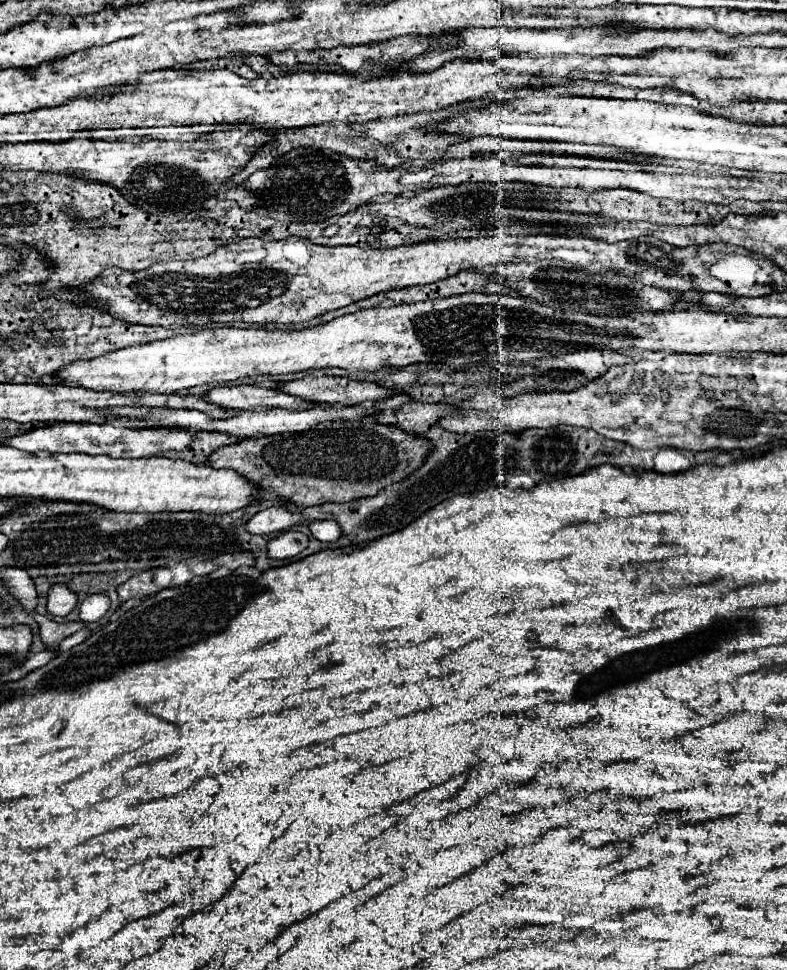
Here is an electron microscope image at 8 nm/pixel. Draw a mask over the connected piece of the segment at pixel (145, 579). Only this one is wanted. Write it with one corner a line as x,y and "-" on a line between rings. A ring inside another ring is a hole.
149,569
149,571
143,571
139,575
133,575
127,583
119,585
117,587
119,601
125,603
129,599
141,599
141,597
147,597
147,595
157,593
159,587
153,583
153,575
155,575
155,571

